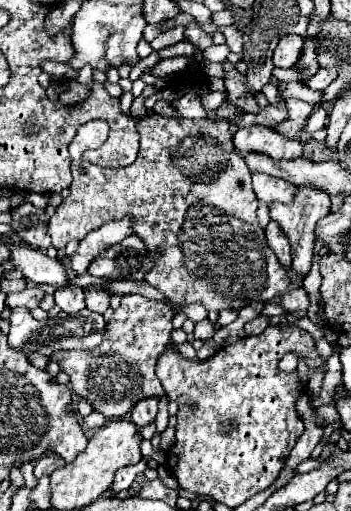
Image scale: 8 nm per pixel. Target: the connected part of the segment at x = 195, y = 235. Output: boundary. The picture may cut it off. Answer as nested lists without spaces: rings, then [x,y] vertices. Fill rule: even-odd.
[[[152,114],[144,120],[136,122],[140,152],[134,164],[114,170],[86,160],[72,162],[74,180],[68,188],[70,194],[62,200],[48,222],[52,246],[60,250],[70,240],[80,242],[90,230],[102,226],[106,220],[118,220],[130,214],[134,218],[134,234],[146,242],[146,248],[162,250],[162,258],[144,280],[174,304],[200,302],[206,310],[240,310],[250,302],[268,302],[288,292],[290,276],[280,266],[276,254],[268,248],[264,230],[256,220],[258,200],[252,192],[246,162],[234,152],[230,122],[168,118],[162,114]]]

